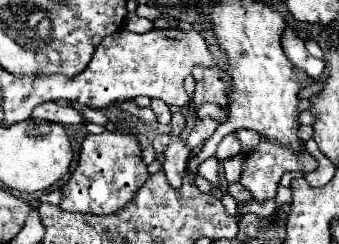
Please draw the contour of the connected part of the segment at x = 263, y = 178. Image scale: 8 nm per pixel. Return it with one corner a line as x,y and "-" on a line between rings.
261,140
255,150
247,154
243,164
241,184
253,194
255,200
275,198
279,180
285,172
311,172
317,168
317,162
307,152
295,154
285,146
271,144

